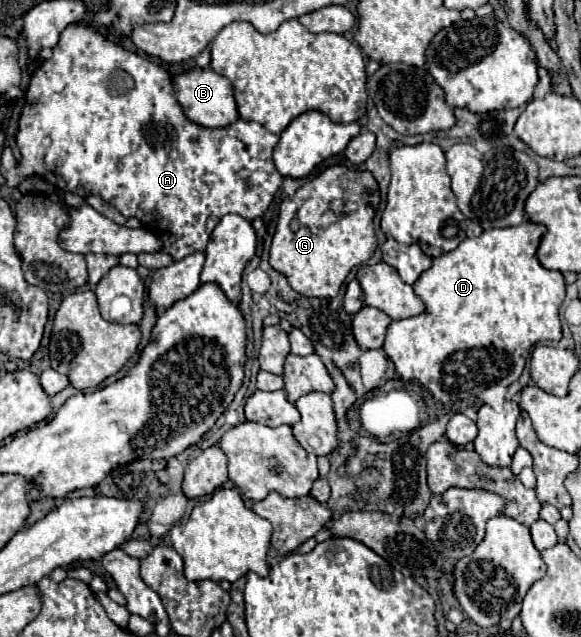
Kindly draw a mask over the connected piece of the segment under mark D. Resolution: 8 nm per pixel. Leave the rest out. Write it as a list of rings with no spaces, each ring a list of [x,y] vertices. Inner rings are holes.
[[[525,221],[517,227],[489,229],[479,237],[465,239],[457,249],[435,257],[433,265],[413,283],[415,295],[425,303],[421,315],[393,321],[383,343],[385,355],[393,361],[403,381],[417,381],[439,403],[449,405],[481,393],[491,385],[511,385],[519,379],[529,351],[539,341],[559,341],[559,305],[565,299],[565,279],[559,271],[549,271],[535,259],[545,229]]]

